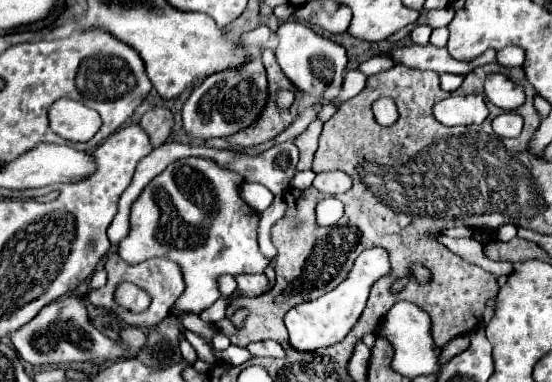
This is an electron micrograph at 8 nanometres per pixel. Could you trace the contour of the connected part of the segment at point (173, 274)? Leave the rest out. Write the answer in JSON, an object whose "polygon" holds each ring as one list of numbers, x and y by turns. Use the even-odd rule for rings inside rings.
{"polygon":[[110,254,104,268,106,268,106,272,108,272,108,284,106,284,104,288,98,288,98,290,90,292,88,298,90,298,90,302,92,302,94,306,114,310,126,324,136,324,136,326,142,326,142,328,154,326,154,322,160,322,160,320,164,318,164,314,170,312,174,300,180,296,180,292,182,292,182,288,184,288,182,272,178,270,178,266,176,266,174,262,170,262,170,260,166,260,166,258,150,258,150,260,142,262,142,264,130,266,130,264,122,262,122,258,120,258,118,254],[120,282,132,282,132,284,136,284,138,288,142,288,142,290,146,290,146,292,150,294,152,302,150,302,150,308,144,312,144,318,142,318,140,314,134,314,134,312,130,312,130,310,126,310,126,308,122,308,122,306,116,304,114,292,116,292,116,288,118,288]]}

